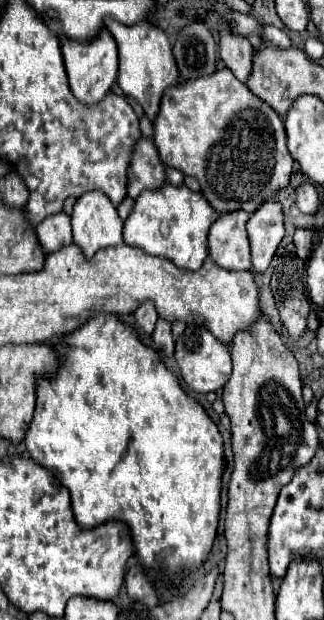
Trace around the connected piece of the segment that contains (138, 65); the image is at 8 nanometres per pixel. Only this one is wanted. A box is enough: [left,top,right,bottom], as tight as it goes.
[105,17,179,121]

